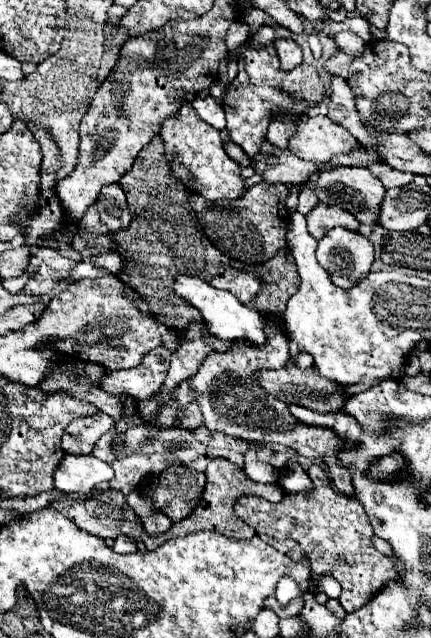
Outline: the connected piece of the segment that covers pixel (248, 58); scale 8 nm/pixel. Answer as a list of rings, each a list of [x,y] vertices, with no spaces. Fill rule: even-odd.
[[[245,44],[239,60],[239,74],[227,86],[223,100],[229,136],[235,144],[239,144],[247,152],[249,158],[253,158],[261,150],[269,120],[273,120],[273,116],[281,116],[281,106],[285,106],[287,112],[301,112],[303,116],[311,108],[319,106],[323,98],[325,98],[325,84],[321,82],[317,70],[311,64],[299,64],[297,68],[283,72],[273,44],[267,44],[265,48],[253,48]],[[285,92],[289,92],[287,98],[283,96]]]

